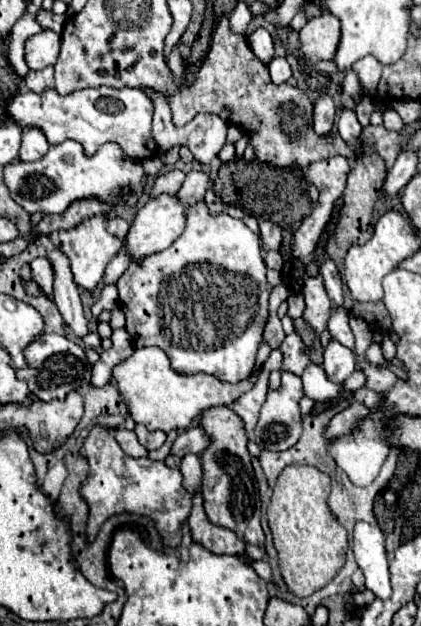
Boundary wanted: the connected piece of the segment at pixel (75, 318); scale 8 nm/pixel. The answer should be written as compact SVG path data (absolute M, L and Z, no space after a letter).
M39 234L35 238L35 242L45 248L47 258L49 258L49 262L53 266L53 272L55 272L53 302L57 304L57 308L59 308L63 320L67 322L67 326L79 338L85 336L89 330L87 330L87 322L85 322L85 316L83 316L83 308L81 308L81 298L79 298L79 292L77 292L77 284L73 282L69 258L59 250L59 246L47 234Z

